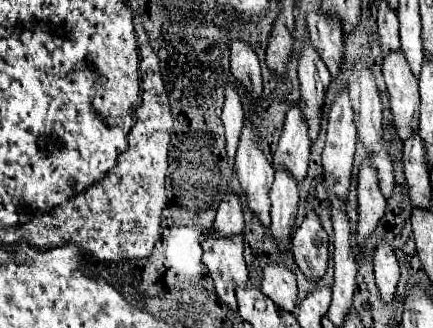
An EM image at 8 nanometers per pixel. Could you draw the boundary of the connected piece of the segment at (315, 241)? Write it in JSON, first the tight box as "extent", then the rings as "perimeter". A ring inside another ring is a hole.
{"extent":[291,211,329,279],"perimeter":[[[309,211],[303,219],[303,223],[297,227],[293,241],[291,241],[291,251],[295,255],[297,265],[309,279],[319,279],[325,275],[327,269],[327,247],[329,239],[327,233],[317,217],[315,211]]]}

